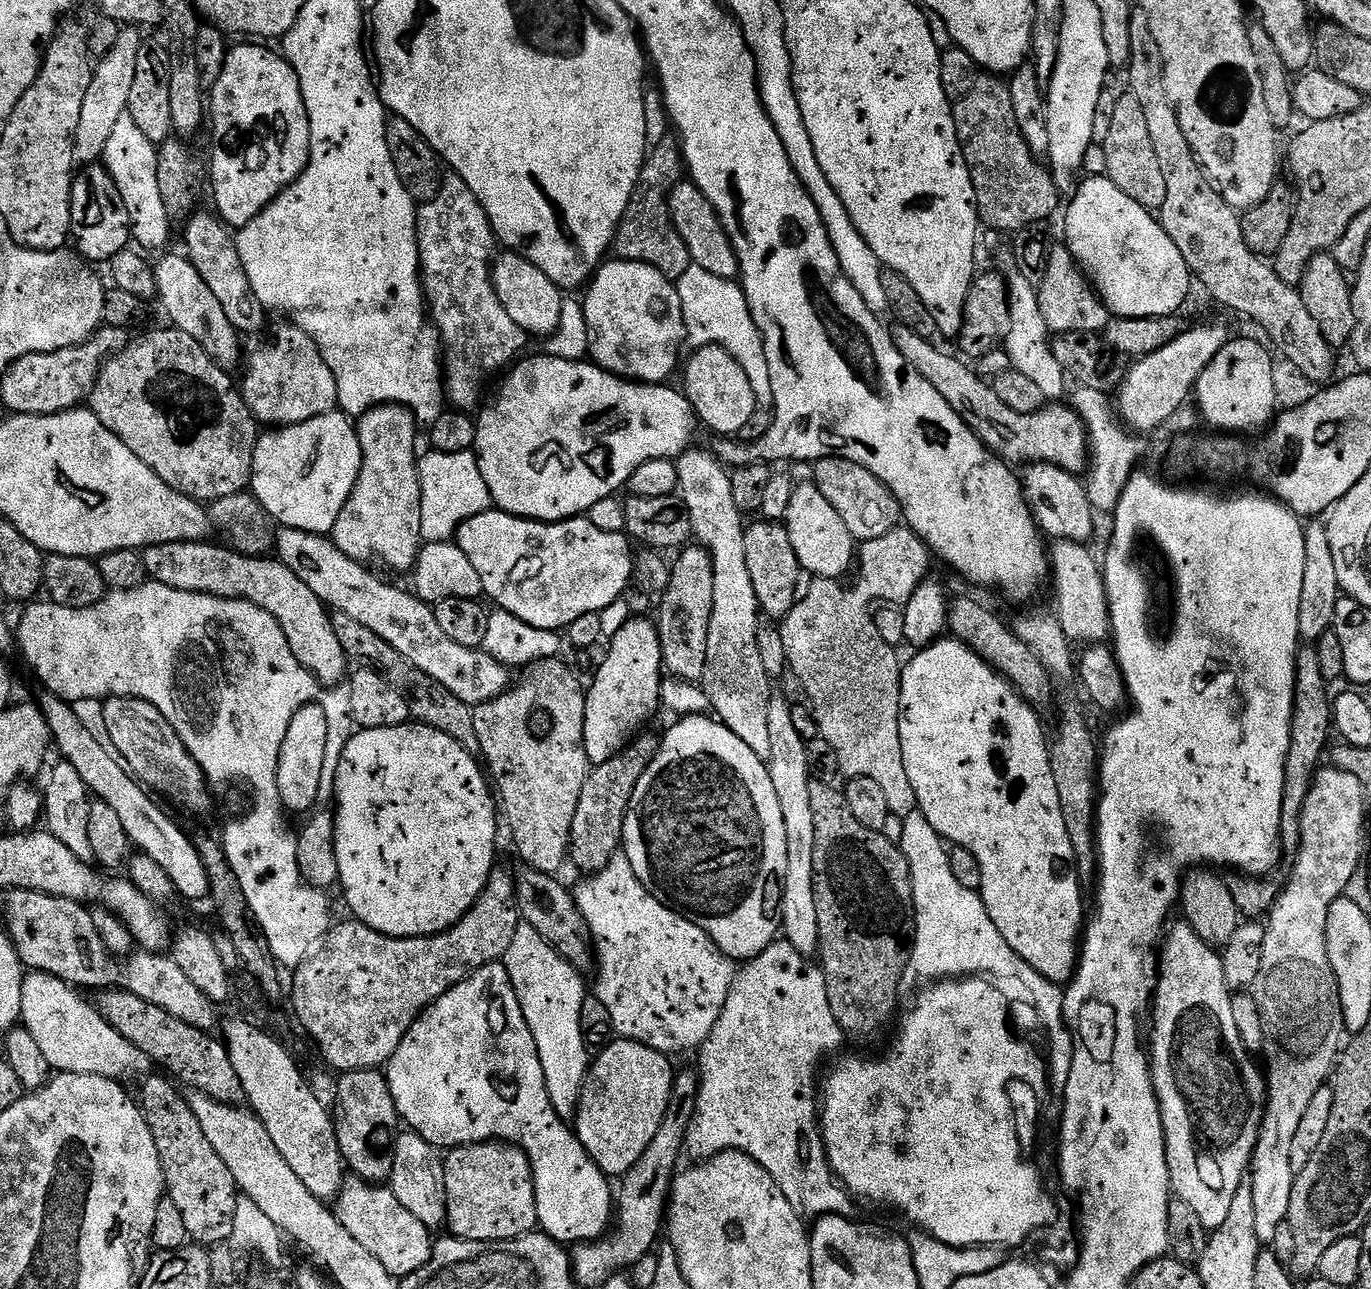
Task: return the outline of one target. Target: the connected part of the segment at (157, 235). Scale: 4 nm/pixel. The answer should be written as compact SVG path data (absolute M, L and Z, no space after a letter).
M127 111L122 114L122 118L118 118L118 123L114 126L114 134L110 134L110 142L106 142L106 150L102 157L104 167L107 168L118 186L118 194L122 194L122 202L126 202L126 210L130 210L132 240L140 243L141 249L166 247L168 235L174 231L174 225L168 219L166 212L166 202L162 200L162 190L158 188L157 151L157 145L152 144L150 138L146 138L146 134L142 134L142 129L134 123L134 118Z

